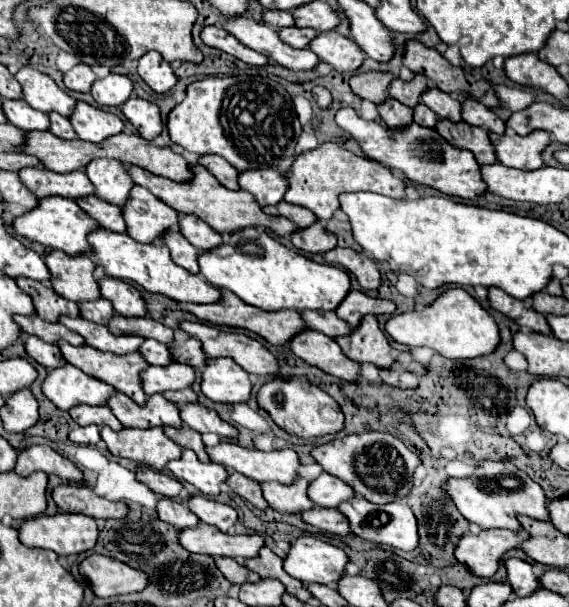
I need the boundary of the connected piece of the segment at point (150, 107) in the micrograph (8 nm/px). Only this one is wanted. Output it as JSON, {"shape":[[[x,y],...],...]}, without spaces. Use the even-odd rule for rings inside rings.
{"shape":[[[132,95],[124,105],[122,105],[122,113],[124,117],[138,129],[138,133],[144,139],[154,139],[156,135],[160,135],[162,131],[162,119],[160,119],[160,109],[158,105],[140,99],[136,95]]]}

